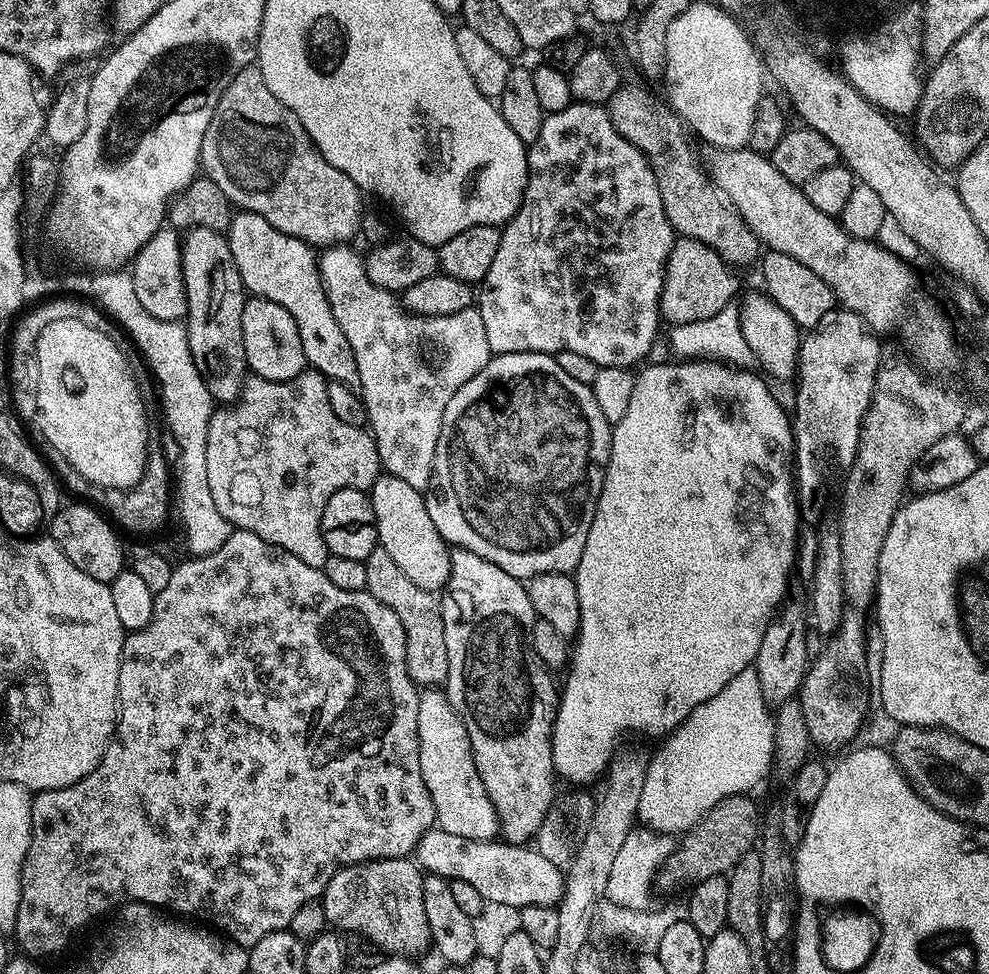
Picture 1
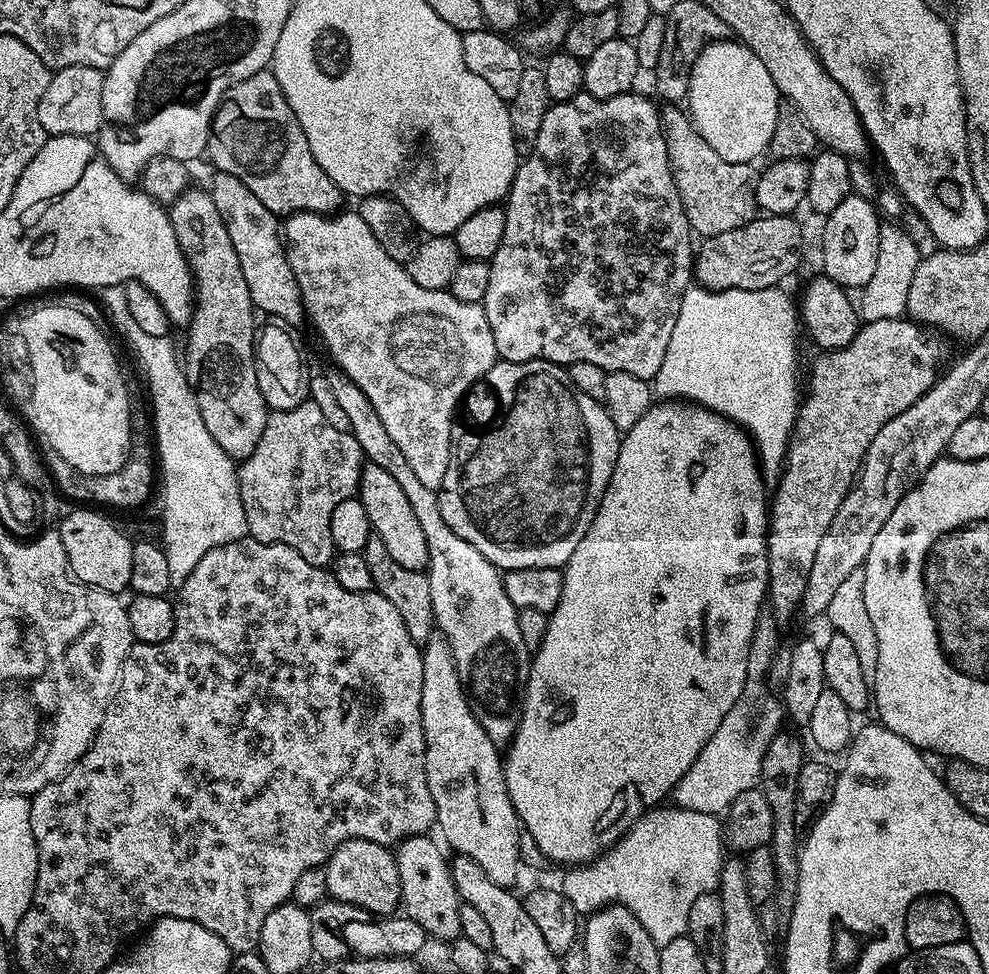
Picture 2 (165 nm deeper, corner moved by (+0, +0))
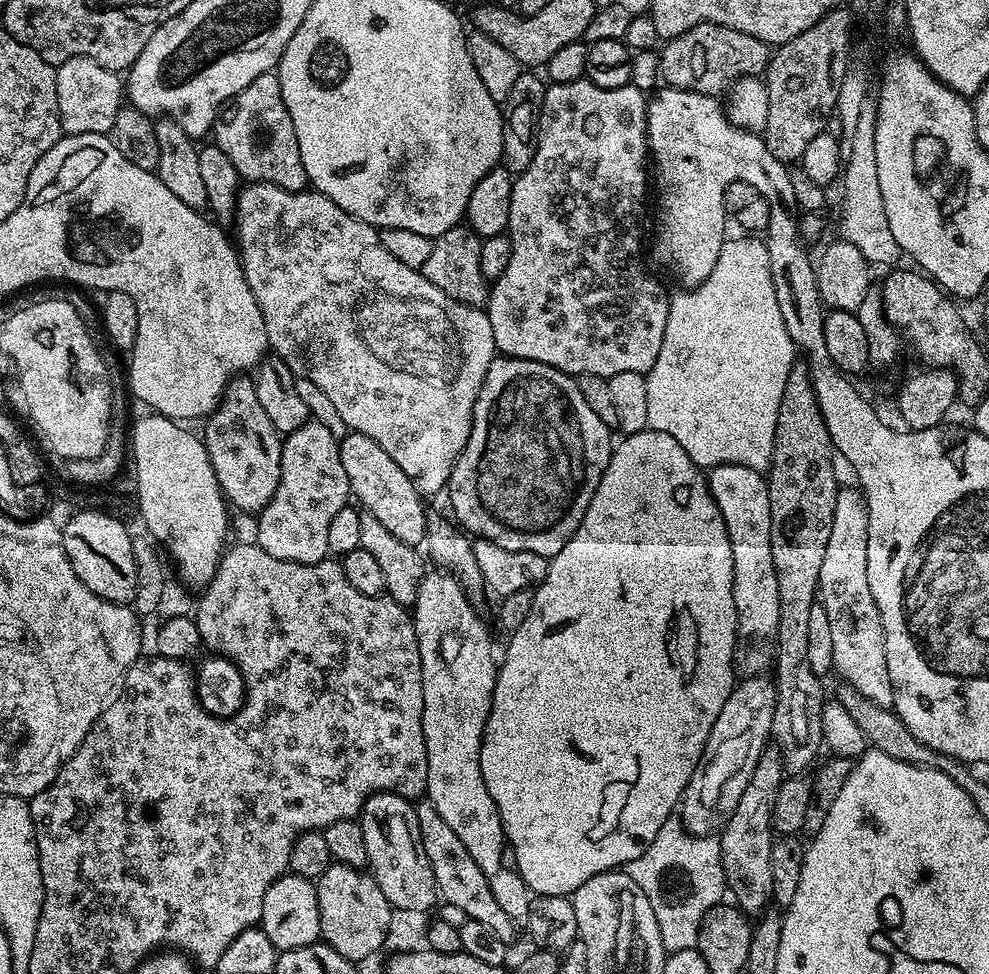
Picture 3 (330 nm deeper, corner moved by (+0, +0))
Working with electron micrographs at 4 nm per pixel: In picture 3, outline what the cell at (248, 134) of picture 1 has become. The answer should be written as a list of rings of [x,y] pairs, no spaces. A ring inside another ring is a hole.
[[[275,71],[266,74],[258,74],[258,78],[254,78],[254,82],[250,82],[250,86],[246,86],[246,90],[242,90],[237,96],[225,103],[220,109],[219,116],[216,117],[214,125],[215,147],[222,150],[222,154],[226,154],[226,158],[230,158],[230,162],[234,162],[234,170],[238,170],[241,181],[251,182],[254,184],[273,184],[274,186],[282,186],[282,190],[290,190],[291,192],[303,192],[309,187],[308,175],[302,166],[302,154],[298,150],[298,134],[294,130],[294,122],[290,118],[290,110],[286,110],[286,102],[282,102],[282,86],[280,85],[280,77]]]

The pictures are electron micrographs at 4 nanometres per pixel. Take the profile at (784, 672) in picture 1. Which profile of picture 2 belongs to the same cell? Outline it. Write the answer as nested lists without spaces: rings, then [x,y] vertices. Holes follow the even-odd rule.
[[[911,318],[870,320],[861,323],[854,342],[844,348],[833,348],[820,354],[808,376],[808,397],[801,399],[796,424],[788,437],[788,452],[782,471],[775,481],[776,497],[770,500],[768,526],[768,594],[770,610],[777,621],[785,622],[801,611],[806,582],[817,557],[818,546],[827,535],[830,524],[844,496],[852,488],[860,465],[878,430],[895,415],[909,410],[928,390],[935,386],[948,356],[945,337],[921,326]]]

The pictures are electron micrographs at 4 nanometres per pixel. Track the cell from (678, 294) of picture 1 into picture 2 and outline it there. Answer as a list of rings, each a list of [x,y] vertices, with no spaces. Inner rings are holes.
[[[761,215],[738,230],[726,230],[726,234],[714,234],[703,241],[694,252],[694,280],[699,287],[711,288],[713,292],[726,290],[762,290],[777,287],[792,271],[801,267],[801,231],[791,216]]]

